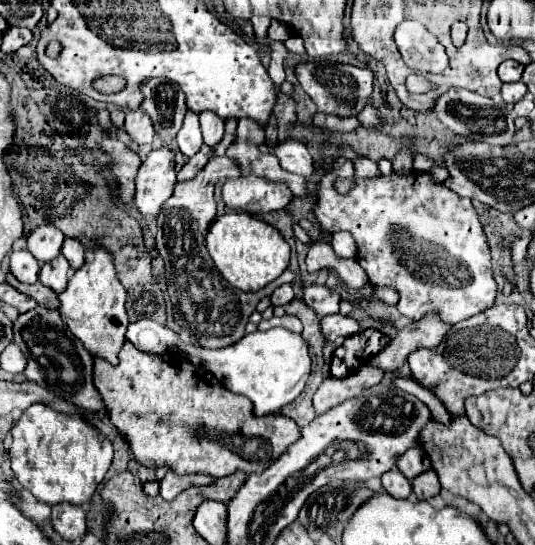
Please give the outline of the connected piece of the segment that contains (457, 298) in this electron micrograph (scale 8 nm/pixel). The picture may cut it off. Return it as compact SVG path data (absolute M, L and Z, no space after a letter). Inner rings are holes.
M339 157L333 161L331 169L323 175L317 189L317 203L311 213L319 221L319 225L329 231L349 231L357 243L357 261L365 269L369 283L373 287L393 287L399 293L397 309L419 321L427 313L437 313L441 321L453 325L471 315L493 305L497 295L497 283L491 275L491 255L487 247L487 237L477 219L477 213L471 205L471 199L459 197L447 185L433 179L431 173L397 173L379 175L373 179L359 179L355 187L347 195L339 195L333 189L333 181L337 177L353 177L353 163Z

